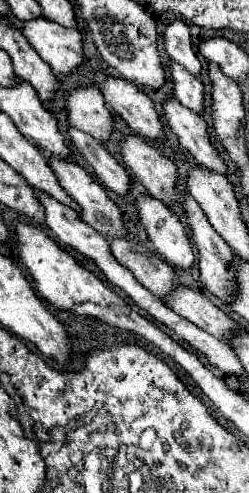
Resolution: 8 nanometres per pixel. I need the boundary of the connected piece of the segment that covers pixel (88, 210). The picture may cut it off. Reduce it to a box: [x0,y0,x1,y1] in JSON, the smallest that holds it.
[47,155,127,237]

